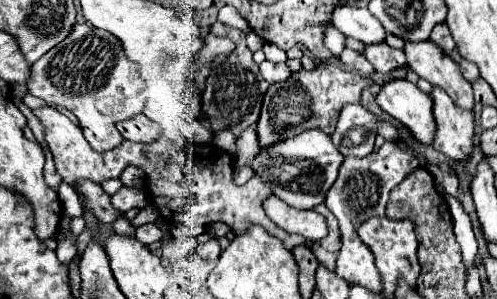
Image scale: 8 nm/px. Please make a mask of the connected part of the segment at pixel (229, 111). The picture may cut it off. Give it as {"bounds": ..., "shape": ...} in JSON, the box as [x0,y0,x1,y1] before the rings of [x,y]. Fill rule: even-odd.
{"bounds":[202,21,268,139],"shape":[[[216,21],[210,27],[210,33],[212,35],[228,35],[234,41],[236,49],[226,57],[226,61],[222,61],[220,65],[216,65],[210,71],[206,89],[202,93],[202,113],[204,113],[204,119],[210,123],[212,133],[218,133],[218,129],[230,129],[238,139],[244,129],[256,125],[260,107],[262,107],[262,97],[268,89],[268,81],[262,79],[258,65],[252,59],[252,51],[246,47],[246,35],[242,31]]]}

